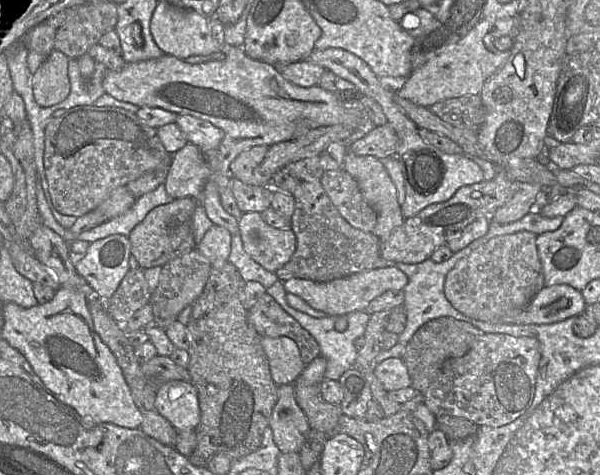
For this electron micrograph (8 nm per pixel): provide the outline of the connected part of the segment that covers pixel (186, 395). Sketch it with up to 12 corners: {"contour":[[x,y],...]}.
{"contour":[[191,381],[163,384],[155,407],[178,432],[200,422]]}

